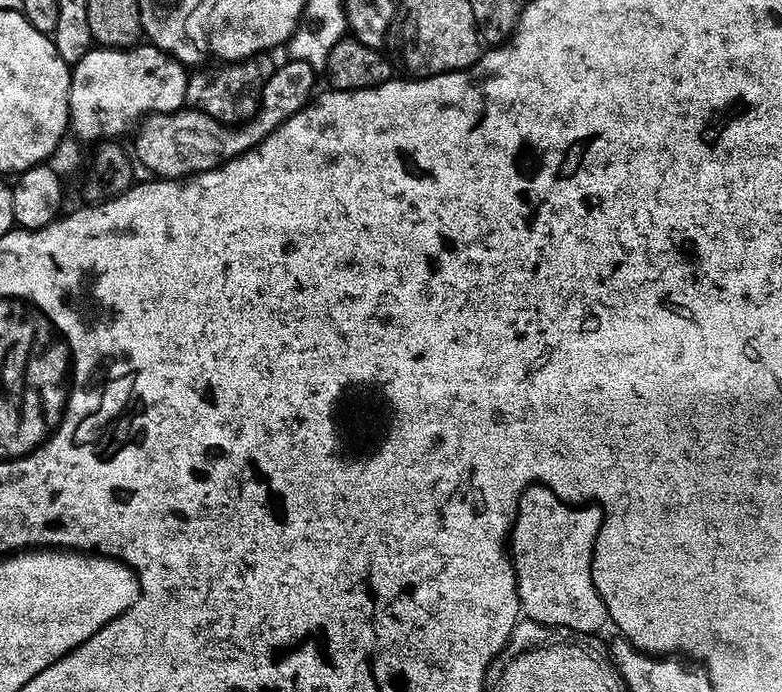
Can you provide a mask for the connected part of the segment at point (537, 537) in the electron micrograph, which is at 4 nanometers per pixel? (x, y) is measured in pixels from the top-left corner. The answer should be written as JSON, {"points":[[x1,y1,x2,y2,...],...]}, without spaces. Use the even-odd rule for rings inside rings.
{"points":[[532,484,520,493,516,522,510,533,510,555,512,569,516,571,520,611,527,619,546,624,550,628,567,628,569,632,581,632,583,636,590,636,601,642,617,639,614,618,610,618,610,610,606,610,606,602,602,602,592,577,592,551,603,521,604,510,599,504,568,504,544,484]]}

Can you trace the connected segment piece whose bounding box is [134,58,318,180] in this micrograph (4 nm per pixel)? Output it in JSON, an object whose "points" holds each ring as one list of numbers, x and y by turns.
{"points":[[291,58,285,59,285,64,275,69,273,71,272,77,268,79,266,82,266,86,264,87,264,94,260,101,260,108,257,112,252,115,248,120,244,121,243,124,239,126,233,126,230,124,223,124,222,122,218,122,214,118,210,118,205,114,205,112,198,112,195,108,185,107,183,110,179,112,153,112,144,117,143,120,139,121,138,127,135,129,136,132,136,152,134,148,134,156,137,161,139,159,142,163,145,164,146,167,149,168,151,175,156,178,163,178,166,180,179,180,185,176,195,176,197,172,205,172,206,170,210,170,211,168,217,168,218,165,226,163,228,160,233,160,235,156,240,156,246,150,250,150,254,146,258,146,262,143,267,136,272,133,272,131,278,126,282,126,282,122,286,122,296,111,300,108,304,107,305,104,309,103,313,99,314,91,312,92,312,87,316,84,316,76,318,76,317,69,312,68,310,66,310,62,302,62,301,60,294,60]]}

